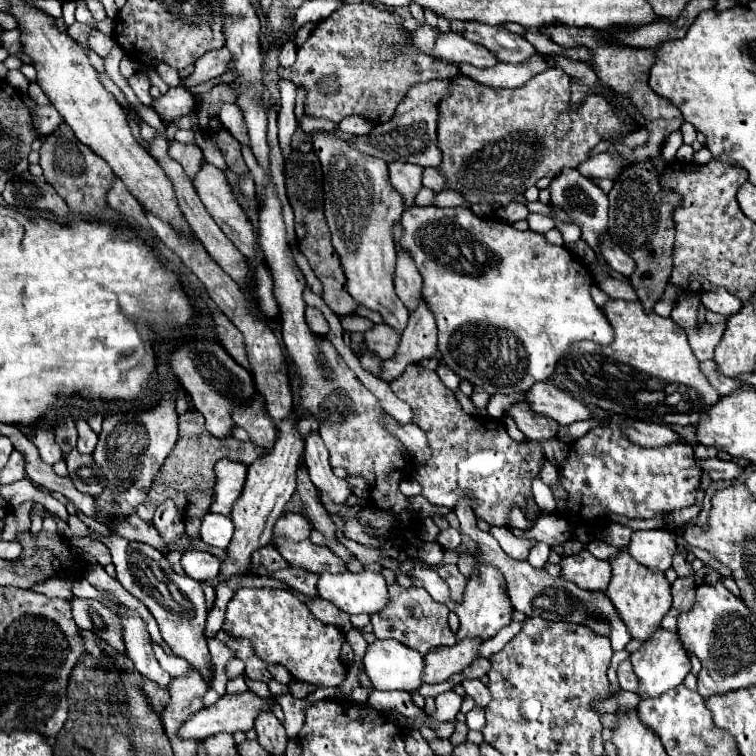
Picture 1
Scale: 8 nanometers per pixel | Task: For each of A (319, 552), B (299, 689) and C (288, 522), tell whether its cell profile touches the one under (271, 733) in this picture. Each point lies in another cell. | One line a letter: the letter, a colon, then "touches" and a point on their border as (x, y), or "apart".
A: apart
B: apart
C: apart

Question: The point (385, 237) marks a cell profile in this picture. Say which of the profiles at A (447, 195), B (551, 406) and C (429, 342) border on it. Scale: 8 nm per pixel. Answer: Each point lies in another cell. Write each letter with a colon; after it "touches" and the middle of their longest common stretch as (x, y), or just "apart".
A: apart
B: apart
C: touches (407, 323)

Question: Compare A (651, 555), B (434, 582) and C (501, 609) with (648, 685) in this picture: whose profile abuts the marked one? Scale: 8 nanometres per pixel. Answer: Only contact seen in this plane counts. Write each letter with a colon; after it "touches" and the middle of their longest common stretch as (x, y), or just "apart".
A: apart
B: apart
C: apart

